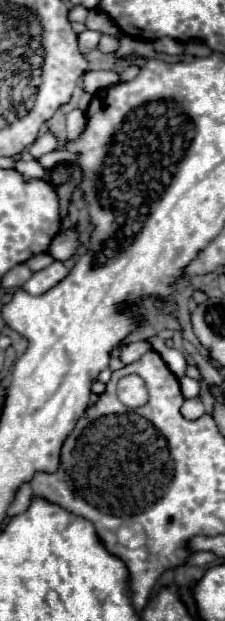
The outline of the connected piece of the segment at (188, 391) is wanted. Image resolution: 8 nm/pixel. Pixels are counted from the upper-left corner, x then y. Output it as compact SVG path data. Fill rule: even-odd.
M189 376L181 378L181 392L183 392L183 398L199 398L201 394L201 384Z

